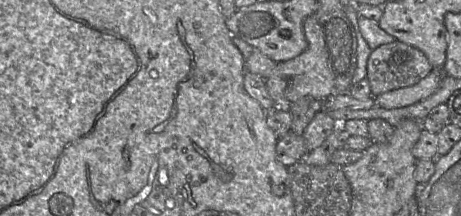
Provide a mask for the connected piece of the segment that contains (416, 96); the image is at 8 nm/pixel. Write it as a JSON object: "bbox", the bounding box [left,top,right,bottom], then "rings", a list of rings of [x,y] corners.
{"bbox":[374,68,443,109],"rings":[[[436,68],[415,85],[391,90],[374,96],[375,107],[391,109],[416,104],[435,92],[439,87],[443,72]]]}

